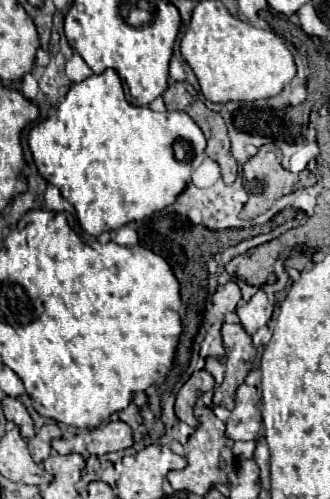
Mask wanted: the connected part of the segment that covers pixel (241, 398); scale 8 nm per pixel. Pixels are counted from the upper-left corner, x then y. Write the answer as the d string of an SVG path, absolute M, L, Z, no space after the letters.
M243 383L235 395L235 409L227 421L225 435L233 441L253 441L261 433L259 395L253 385Z

